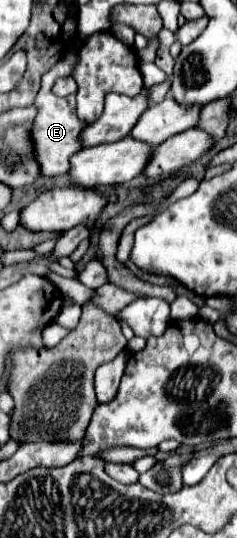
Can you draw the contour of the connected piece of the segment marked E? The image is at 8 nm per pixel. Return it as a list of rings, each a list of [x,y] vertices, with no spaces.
[[[68,53],[51,69],[43,75],[41,81],[41,89],[33,101],[35,109],[37,109],[37,117],[31,129],[31,141],[33,141],[33,155],[37,159],[37,163],[41,165],[41,175],[45,177],[55,177],[55,175],[63,175],[69,169],[69,157],[73,153],[77,153],[81,149],[79,145],[79,133],[85,127],[83,121],[79,121],[79,117],[75,115],[75,95],[69,97],[57,97],[51,87],[53,81],[57,77],[66,77],[70,75],[78,62],[77,53]]]

